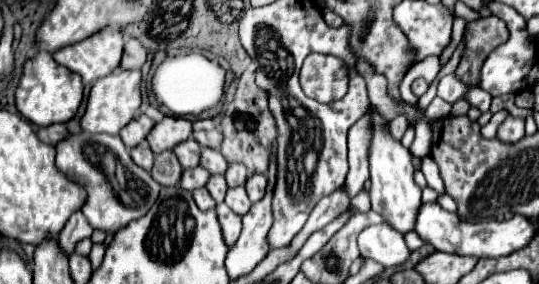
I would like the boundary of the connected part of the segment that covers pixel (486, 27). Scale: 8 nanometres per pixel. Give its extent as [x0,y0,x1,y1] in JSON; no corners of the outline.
[456,17,508,87]

